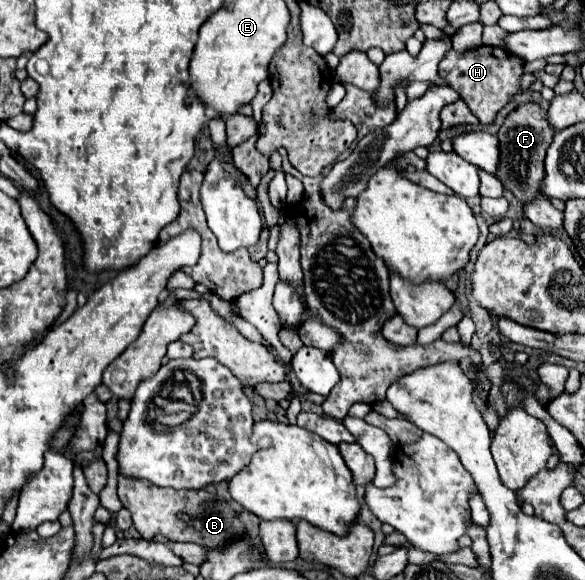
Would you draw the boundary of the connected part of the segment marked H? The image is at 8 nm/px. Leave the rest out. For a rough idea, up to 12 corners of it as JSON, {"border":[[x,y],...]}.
{"border":[[448,50],[438,72],[480,124],[520,94],[524,60]]}

